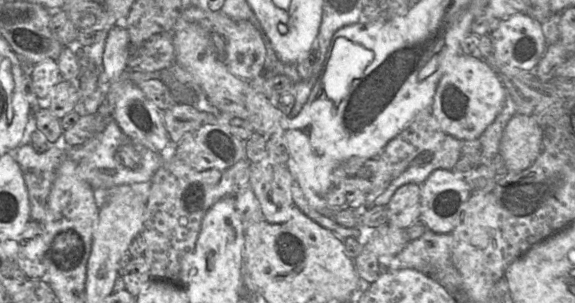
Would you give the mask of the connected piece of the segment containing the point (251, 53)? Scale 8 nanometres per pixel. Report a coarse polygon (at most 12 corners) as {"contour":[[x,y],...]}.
{"contour":[[249,21],[227,38],[224,63],[249,82],[264,70],[266,48]]}

